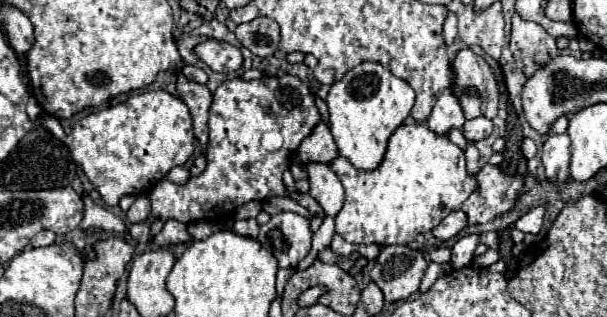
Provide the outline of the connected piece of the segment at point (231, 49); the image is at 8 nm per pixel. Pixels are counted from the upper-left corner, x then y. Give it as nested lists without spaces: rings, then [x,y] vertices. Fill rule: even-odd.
[[[207,40],[195,48],[197,56],[213,70],[213,72],[237,72],[243,66],[243,54],[237,46],[221,42],[221,40]]]

